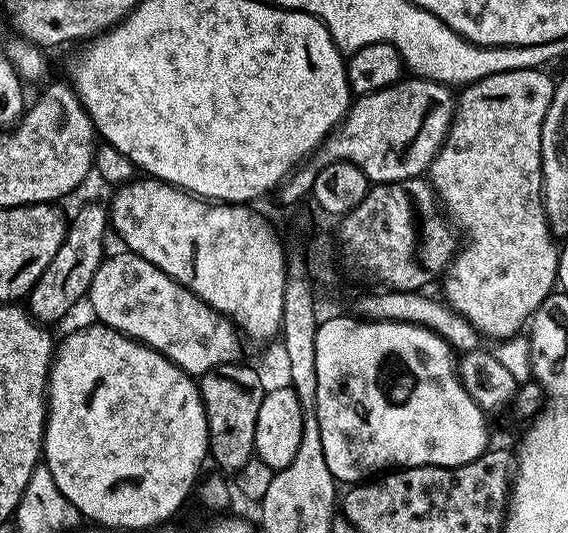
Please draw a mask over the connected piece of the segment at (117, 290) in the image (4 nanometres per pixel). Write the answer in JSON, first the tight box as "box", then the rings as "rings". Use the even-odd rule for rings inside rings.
{"box":[86,250,240,378],"rings":[[[119,250],[116,256],[104,258],[97,274],[93,274],[86,299],[91,300],[98,323],[108,324],[147,344],[192,378],[219,364],[230,364],[238,357],[235,355],[239,352],[240,337],[230,319],[213,310],[208,301],[197,298],[195,292],[169,278],[169,274],[157,270],[153,262],[145,262],[136,252]]]}

